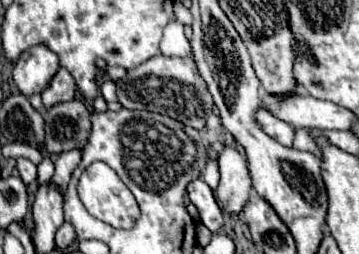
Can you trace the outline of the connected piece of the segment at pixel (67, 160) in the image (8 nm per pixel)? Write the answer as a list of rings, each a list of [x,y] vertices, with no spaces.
[[[71,150],[71,152],[59,154],[55,160],[55,174],[53,174],[51,182],[55,182],[55,186],[59,186],[59,190],[63,190],[63,196],[67,192],[67,182],[71,178],[71,172],[79,164],[79,158],[81,158],[81,150]]]

